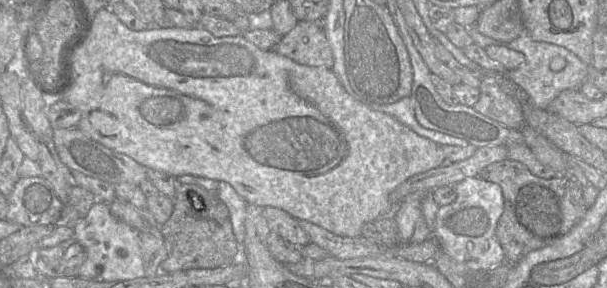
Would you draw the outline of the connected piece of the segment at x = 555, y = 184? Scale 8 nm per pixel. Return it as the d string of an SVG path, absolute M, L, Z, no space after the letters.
M508 158L484 167L478 176L502 189L504 211L496 226L496 237L509 264L516 264L529 252L569 232L589 208L583 198L582 185L576 180L559 175L543 179L532 174L524 164Z

